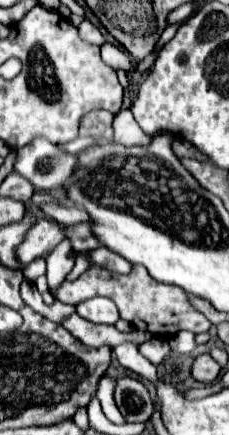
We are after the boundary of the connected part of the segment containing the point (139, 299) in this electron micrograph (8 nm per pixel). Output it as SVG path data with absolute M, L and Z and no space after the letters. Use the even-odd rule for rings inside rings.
M94 266L94 268L88 268L76 280L62 282L52 294L56 300L60 300L64 304L74 304L74 306L88 298L94 298L94 296L106 296L106 298L114 300L114 304L118 306L122 320L130 322L136 330L146 328L146 332L150 332L150 334L152 334L152 324L176 326L176 330L190 330L194 334L208 332L212 326L204 318L204 314L200 314L198 310L194 310L194 306L190 306L192 302L184 290L180 290L178 286L158 284L142 266L134 266L130 274L114 274L108 268Z

